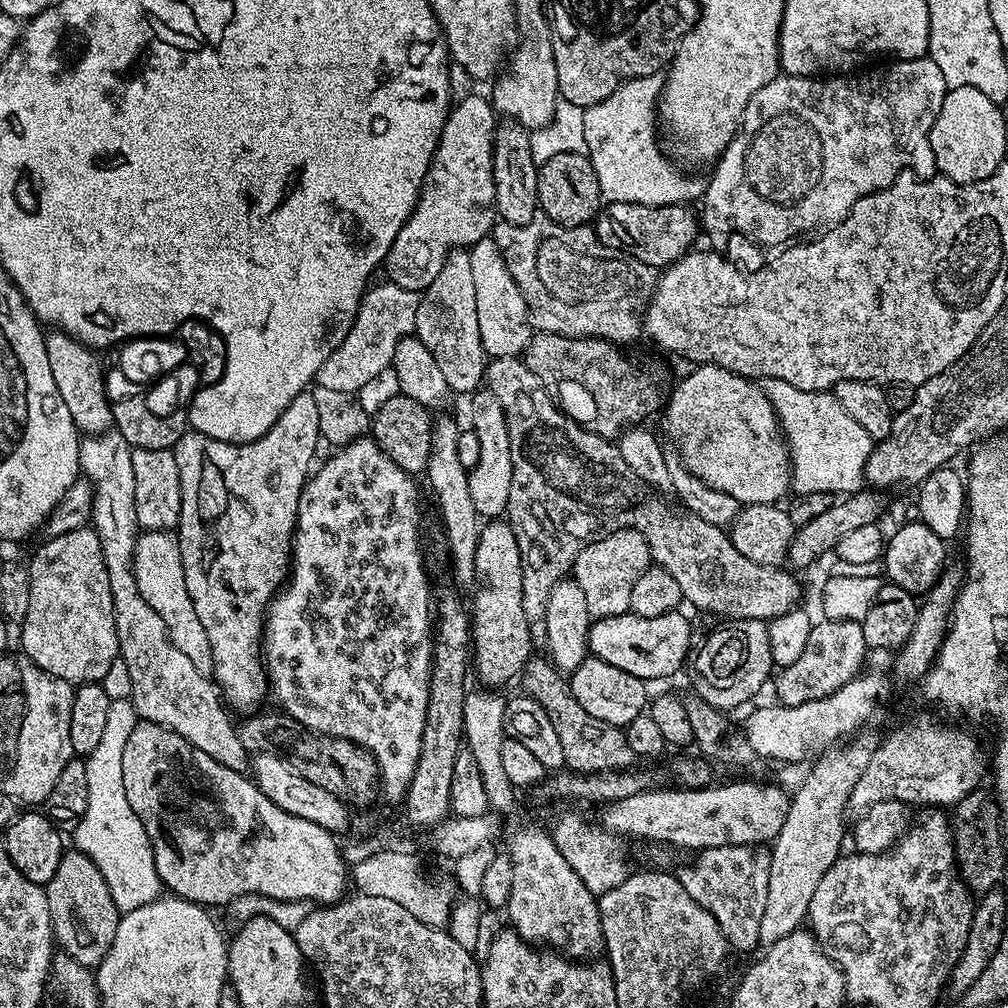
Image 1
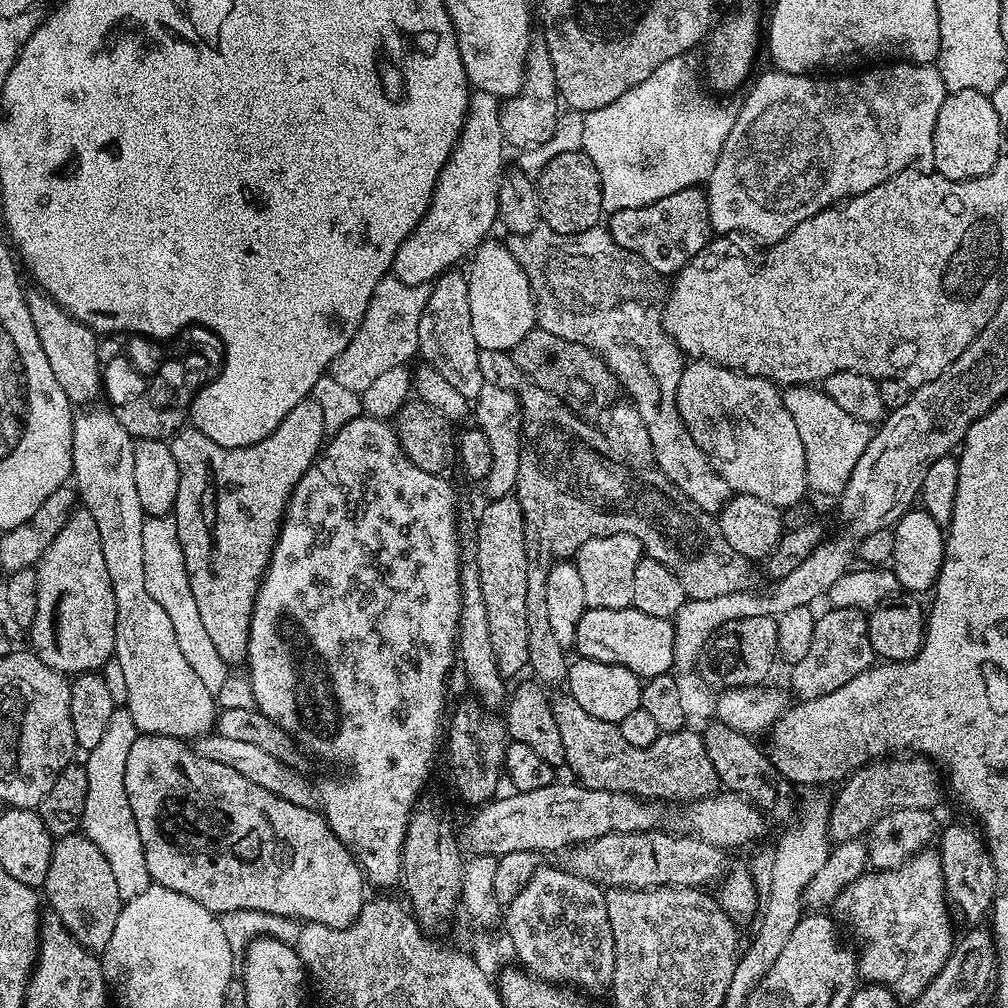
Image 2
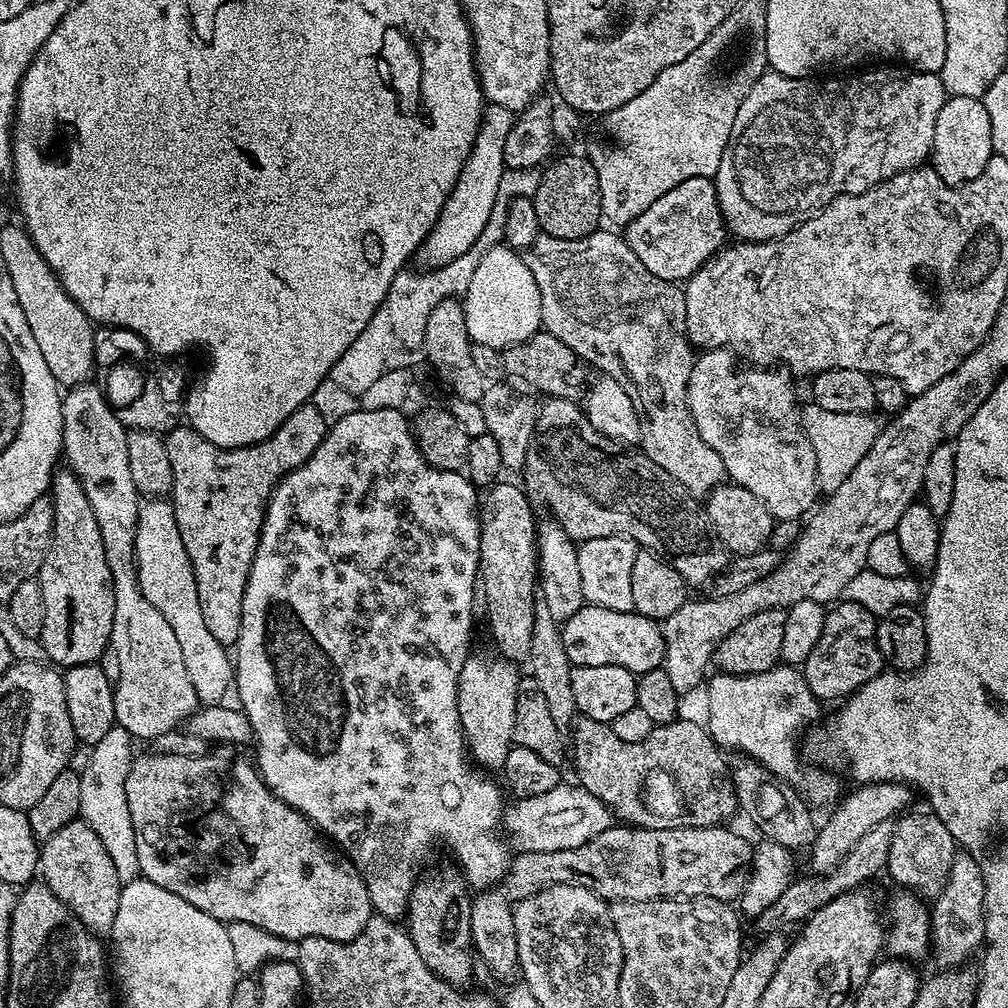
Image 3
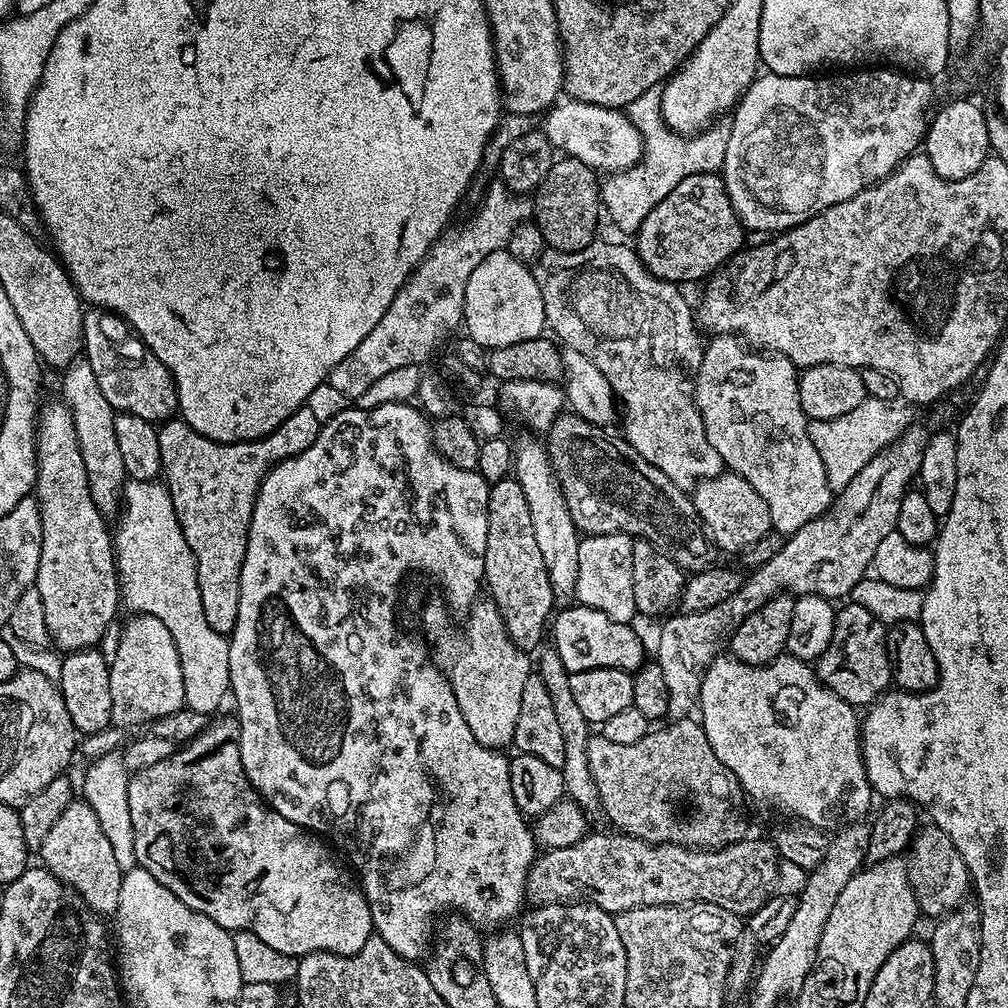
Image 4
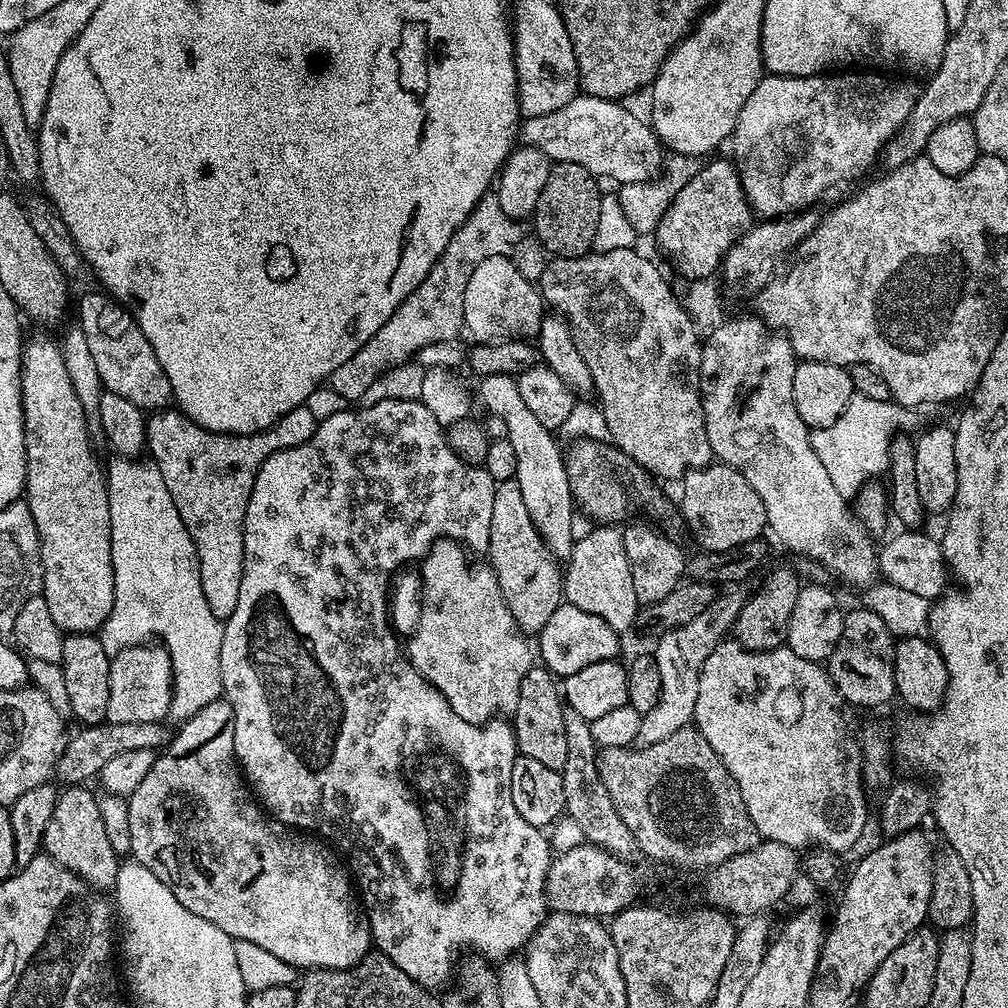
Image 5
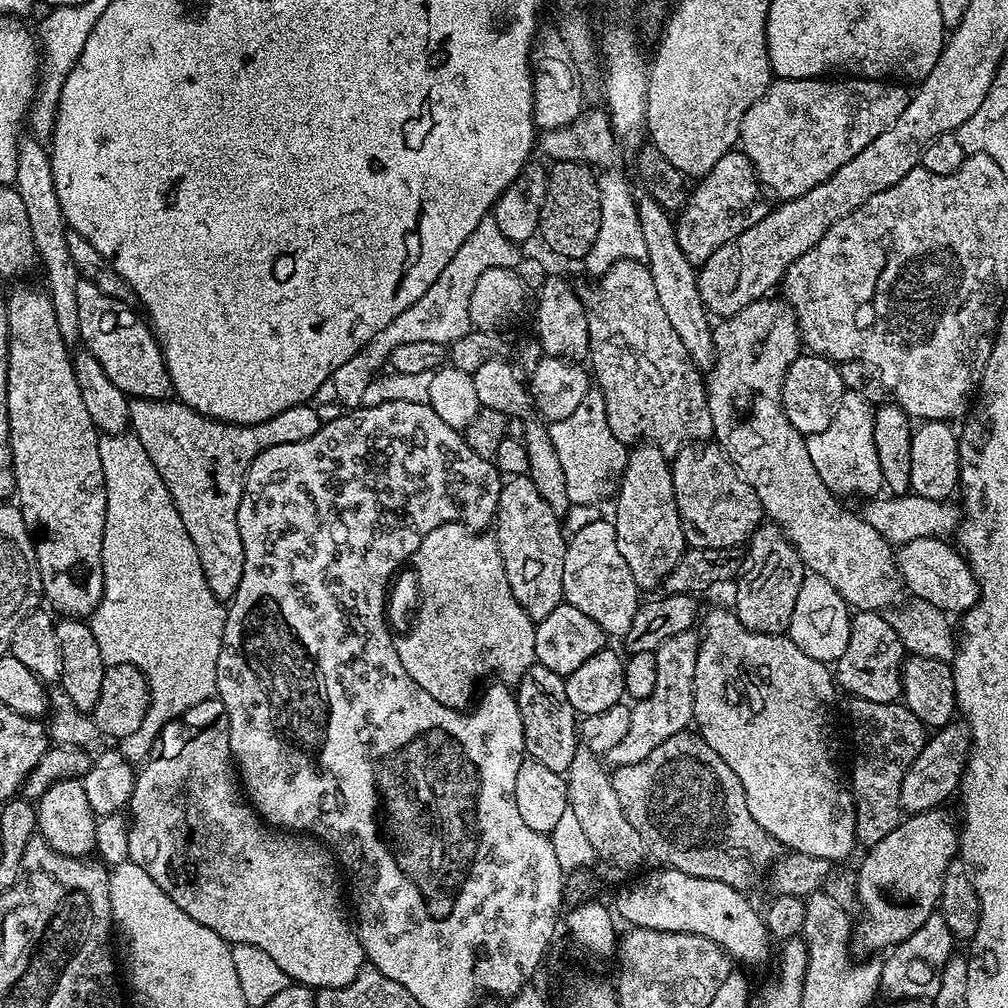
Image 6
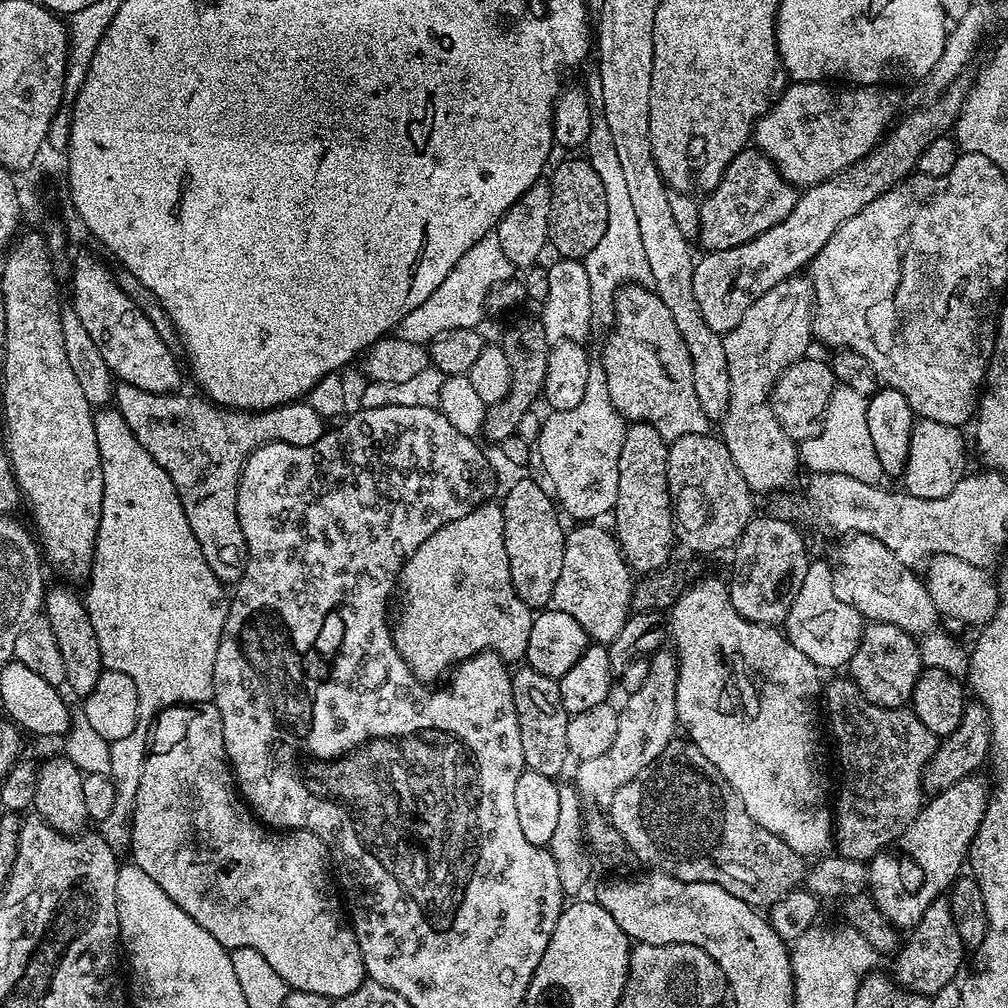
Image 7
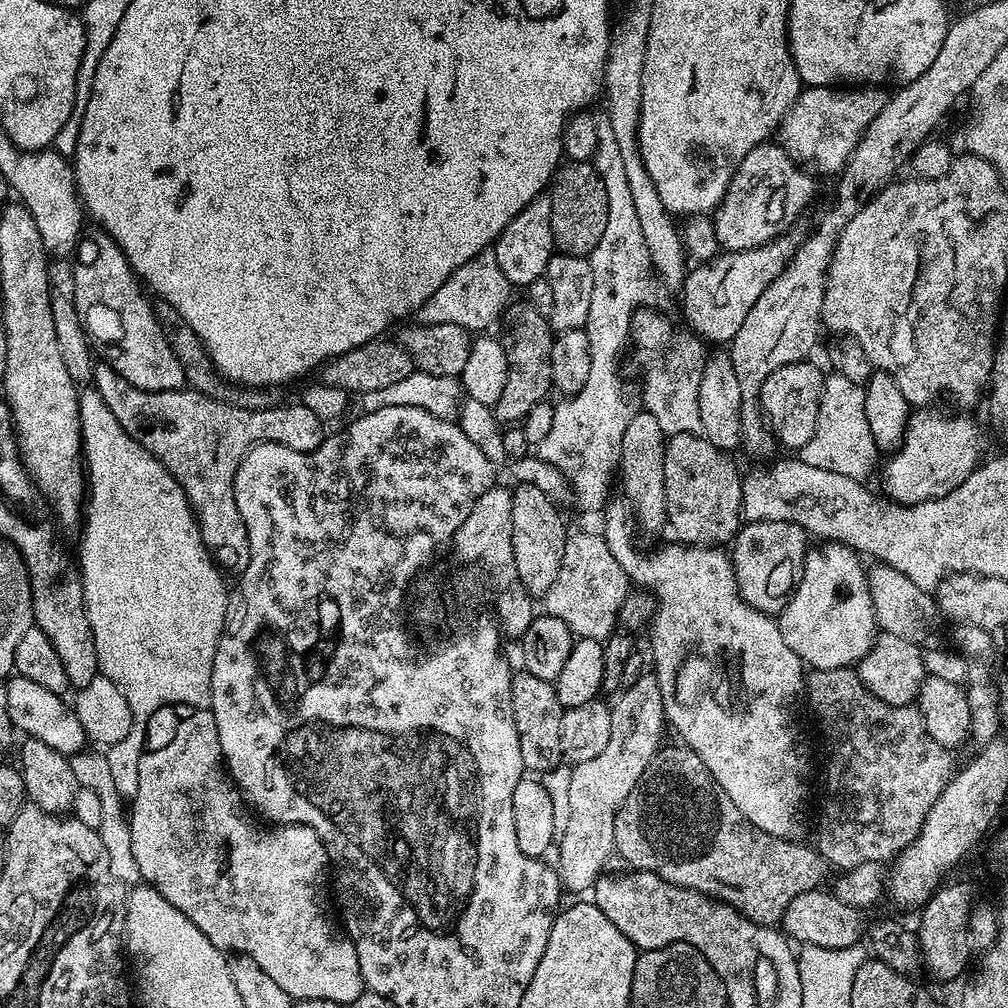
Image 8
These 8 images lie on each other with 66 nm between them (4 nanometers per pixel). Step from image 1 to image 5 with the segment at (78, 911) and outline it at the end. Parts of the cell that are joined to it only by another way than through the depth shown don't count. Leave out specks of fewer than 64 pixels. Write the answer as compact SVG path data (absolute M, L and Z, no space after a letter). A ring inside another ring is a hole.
M68 786L56 797L54 814L46 825L43 851L66 870L78 874L97 890L115 889L122 860L117 856L110 838L106 838L106 825L102 823L100 800L88 786ZM65 791L65 792L64 792Z

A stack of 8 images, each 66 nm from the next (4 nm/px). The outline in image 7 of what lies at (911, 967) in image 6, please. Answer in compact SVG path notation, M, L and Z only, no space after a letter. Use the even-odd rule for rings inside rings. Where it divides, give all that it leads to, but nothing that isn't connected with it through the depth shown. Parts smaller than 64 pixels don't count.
M944 898L930 902L930 906L926 906L926 914L922 914L922 918L916 923L915 928L911 929L909 936L912 937L909 940L907 937L895 953L894 979L906 990L929 998L934 997L944 986L953 983L961 975L960 967L963 964L965 967L966 964L966 949L958 934L951 903Z

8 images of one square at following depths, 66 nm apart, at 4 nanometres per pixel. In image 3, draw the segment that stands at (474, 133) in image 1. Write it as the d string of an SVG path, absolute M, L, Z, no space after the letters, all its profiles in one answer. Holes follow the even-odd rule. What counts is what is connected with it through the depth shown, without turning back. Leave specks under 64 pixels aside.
M485 105L479 133L472 145L471 154L459 172L458 182L455 183L444 204L439 221L433 226L427 238L421 242L416 252L414 258L419 262L419 267L434 269L452 262L468 252L482 234L496 202L500 179L505 170L506 138L513 129L515 117L516 114L504 106Z

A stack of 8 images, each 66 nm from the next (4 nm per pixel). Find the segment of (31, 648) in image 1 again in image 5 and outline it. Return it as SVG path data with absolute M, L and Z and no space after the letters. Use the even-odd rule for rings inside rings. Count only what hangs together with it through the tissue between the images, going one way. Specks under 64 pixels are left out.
M36 330L32 337L25 339L22 344L20 357L20 401L24 411L24 441L26 442L26 482L24 483L23 499L29 504L30 514L34 518L34 526L40 539L40 565L44 571L44 586L42 595L46 606L50 606L50 614L54 622L65 634L77 632L95 633L106 622L110 610L114 606L114 566L110 558L110 502L108 501L108 481L102 460L96 457L92 449L92 440L88 437L88 420L82 402L78 402L78 394L74 394L74 382L70 382L70 373L66 370L64 356L60 353L60 345L47 336L47 331Z

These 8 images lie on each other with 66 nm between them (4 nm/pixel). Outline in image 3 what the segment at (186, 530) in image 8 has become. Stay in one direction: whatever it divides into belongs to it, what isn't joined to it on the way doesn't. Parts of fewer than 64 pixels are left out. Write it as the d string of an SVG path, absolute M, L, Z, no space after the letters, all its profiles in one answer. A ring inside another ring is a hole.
M148 498L140 505L136 527L136 577L142 594L146 594L146 598L150 598L150 602L154 602L154 606L162 610L174 632L188 628L180 626L180 622L190 622L194 632L198 632L198 650L186 648L186 654L182 654L182 658L186 662L190 682L194 682L197 701L201 705L221 703L234 684L234 660L227 650L216 645L211 636L208 636L207 629L204 629L197 607L196 575L186 554L186 546L182 546L182 534L178 530L176 515L167 499Z

